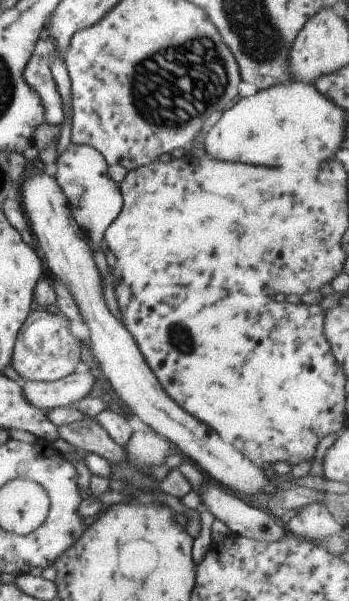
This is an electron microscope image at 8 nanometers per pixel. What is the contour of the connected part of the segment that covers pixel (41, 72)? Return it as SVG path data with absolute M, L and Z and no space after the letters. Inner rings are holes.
M44 35L36 40L32 53L23 69L23 78L33 89L33 92L40 96L45 109L44 123L60 125L62 122L60 96L48 69L51 49L52 45Z

